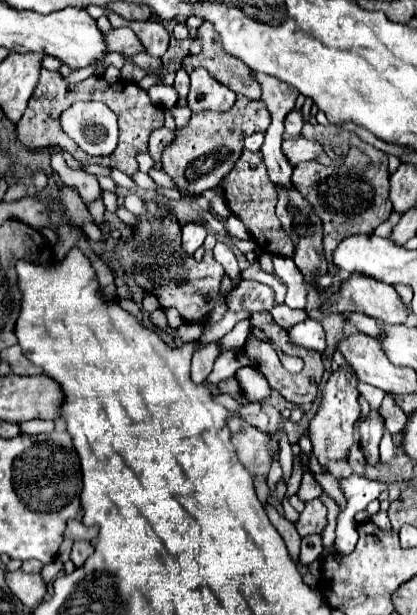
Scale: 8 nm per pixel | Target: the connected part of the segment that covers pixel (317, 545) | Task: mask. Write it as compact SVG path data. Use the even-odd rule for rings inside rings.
M310 534L310 536L302 538L302 552L300 552L302 566L318 560L322 552L324 552L324 546L322 546L322 536L320 534Z

